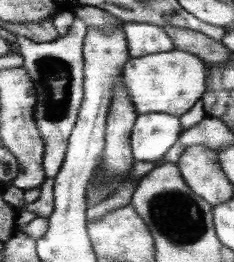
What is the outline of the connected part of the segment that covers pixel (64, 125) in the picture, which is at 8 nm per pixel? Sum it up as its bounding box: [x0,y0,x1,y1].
[16,16,88,178]

